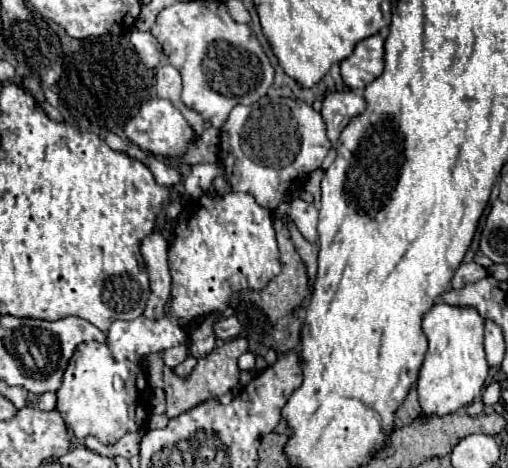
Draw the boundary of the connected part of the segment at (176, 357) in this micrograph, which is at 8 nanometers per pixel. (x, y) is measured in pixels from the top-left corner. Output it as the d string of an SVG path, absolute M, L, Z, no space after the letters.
M179 344L175 348L169 348L167 352L163 352L163 360L171 368L175 368L177 364L181 364L185 358L187 358L187 346L183 346L183 344Z

